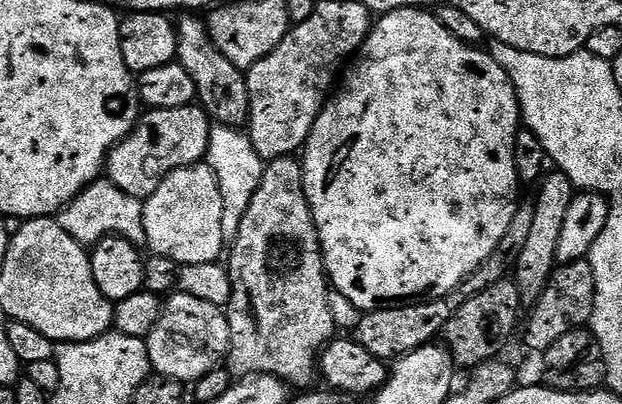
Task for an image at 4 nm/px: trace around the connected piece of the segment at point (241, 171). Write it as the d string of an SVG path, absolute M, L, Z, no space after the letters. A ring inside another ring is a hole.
M212 125L209 136L209 148L205 159L213 176L217 176L217 184L221 192L221 236L224 243L237 240L237 232L241 228L241 220L249 208L249 200L257 192L263 179L265 159L253 148L250 137L234 126Z

